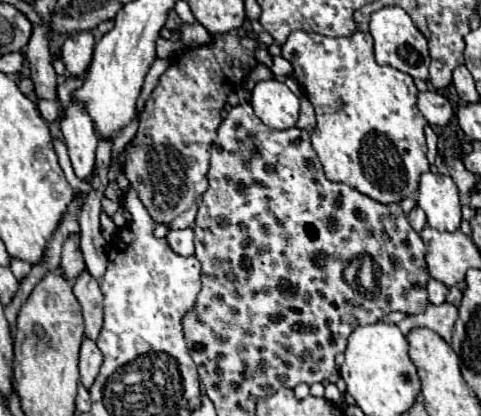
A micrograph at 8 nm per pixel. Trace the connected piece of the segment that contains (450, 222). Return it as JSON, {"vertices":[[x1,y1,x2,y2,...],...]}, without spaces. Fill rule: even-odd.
{"vertices":[[425,173,419,183,417,205,425,211,427,223,437,231,457,231,461,225,459,189,449,175]]}

